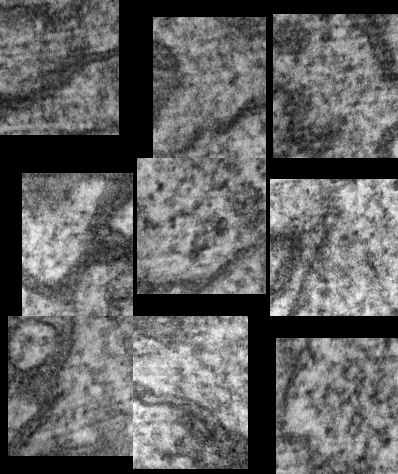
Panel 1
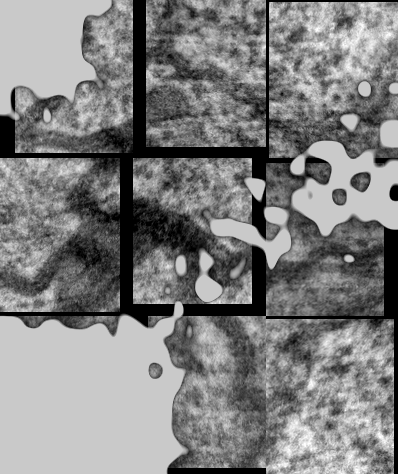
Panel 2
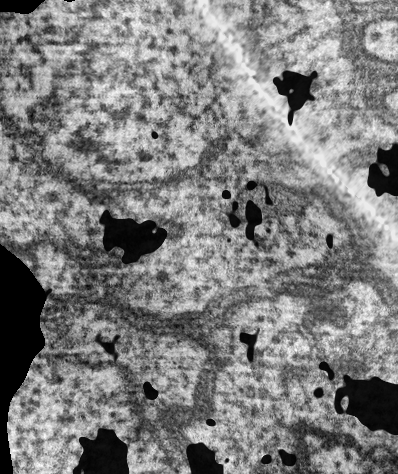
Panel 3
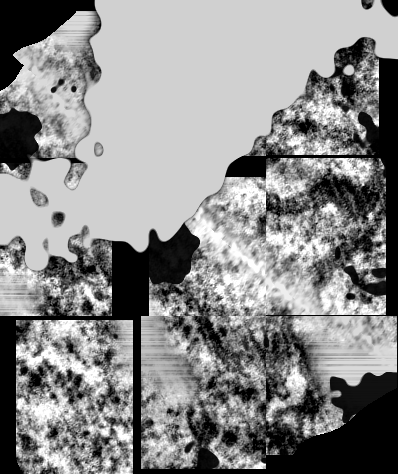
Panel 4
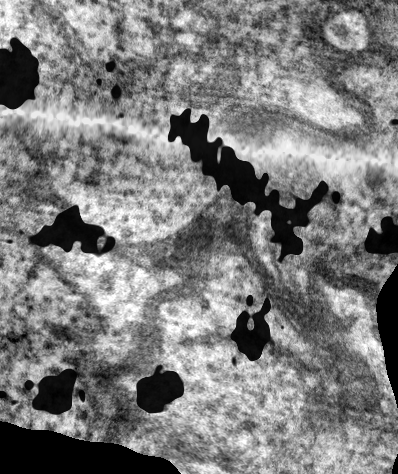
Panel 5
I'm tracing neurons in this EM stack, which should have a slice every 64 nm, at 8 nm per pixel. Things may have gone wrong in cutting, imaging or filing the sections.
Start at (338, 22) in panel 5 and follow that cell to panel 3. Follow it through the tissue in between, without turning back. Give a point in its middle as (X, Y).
(391, 40)

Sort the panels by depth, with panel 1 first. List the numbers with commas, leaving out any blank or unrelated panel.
1, 3, 4, 2, 5

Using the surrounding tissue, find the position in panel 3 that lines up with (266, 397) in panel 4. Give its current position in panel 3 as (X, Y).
(61, 252)

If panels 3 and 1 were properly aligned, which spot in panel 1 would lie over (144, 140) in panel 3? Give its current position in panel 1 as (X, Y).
(167, 238)

